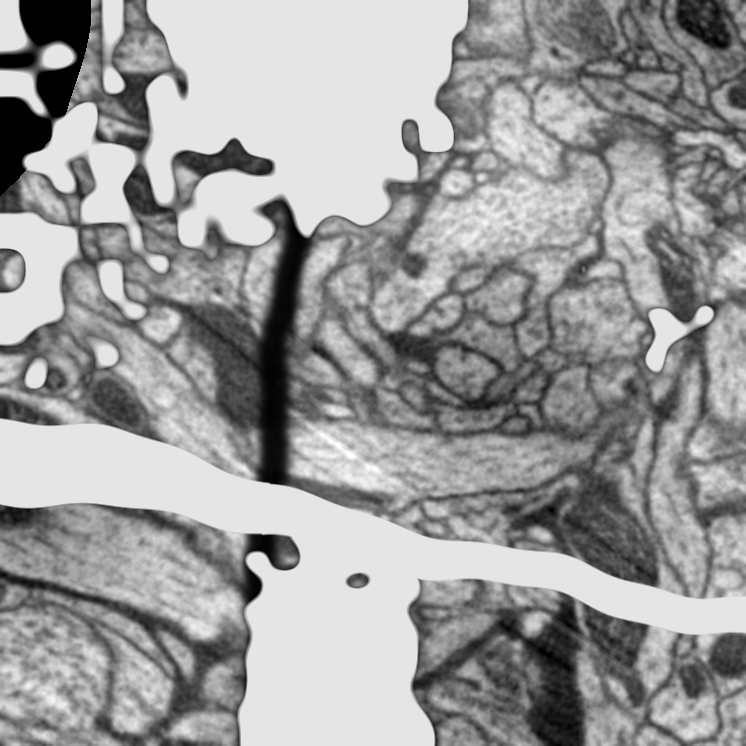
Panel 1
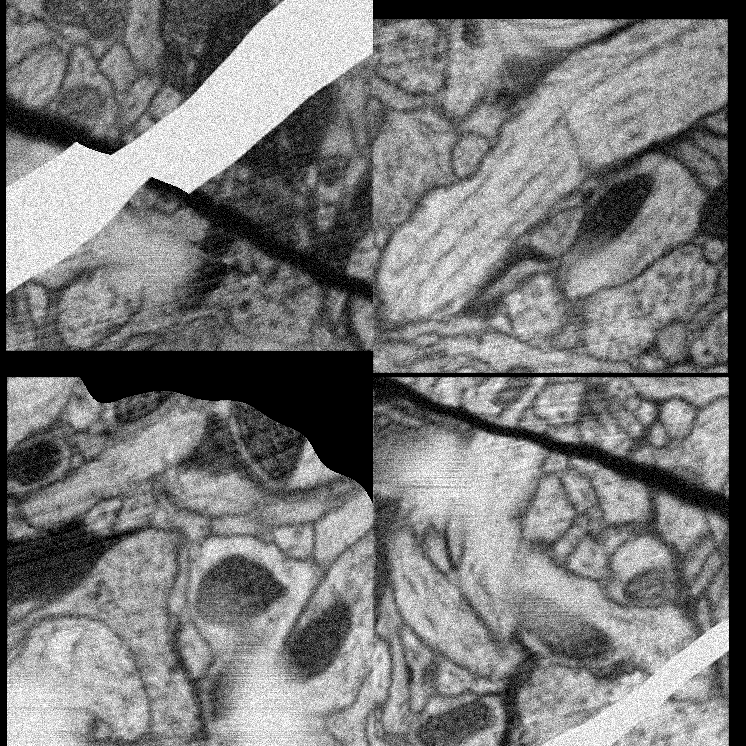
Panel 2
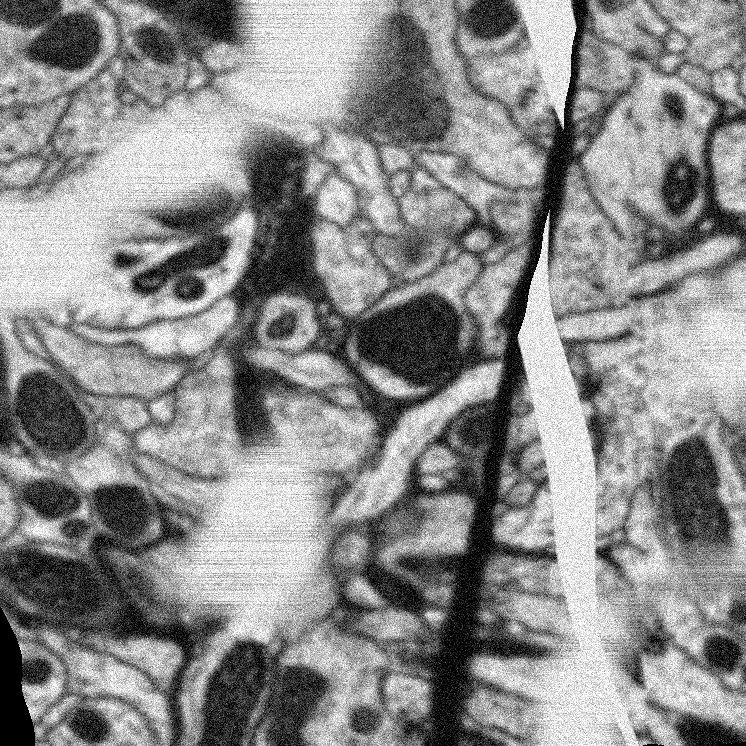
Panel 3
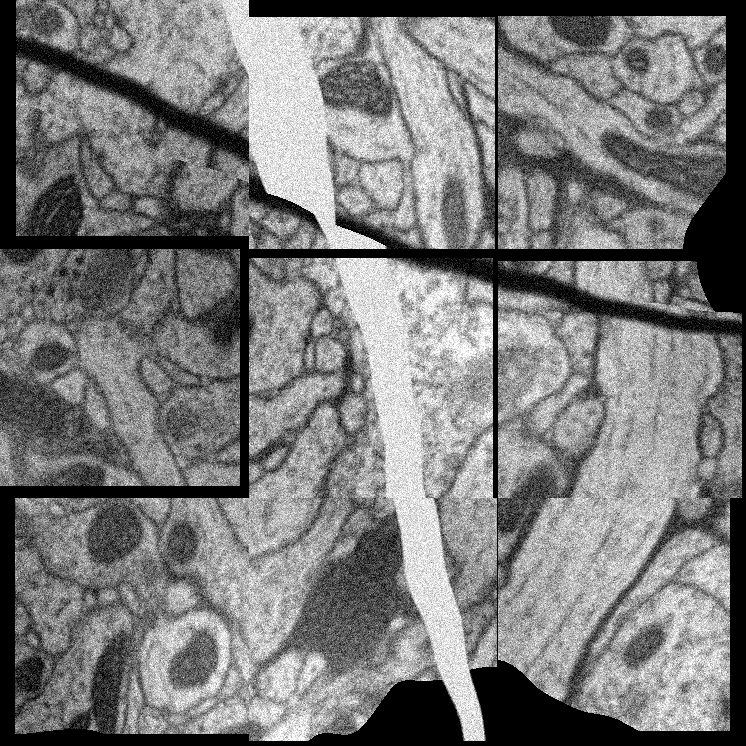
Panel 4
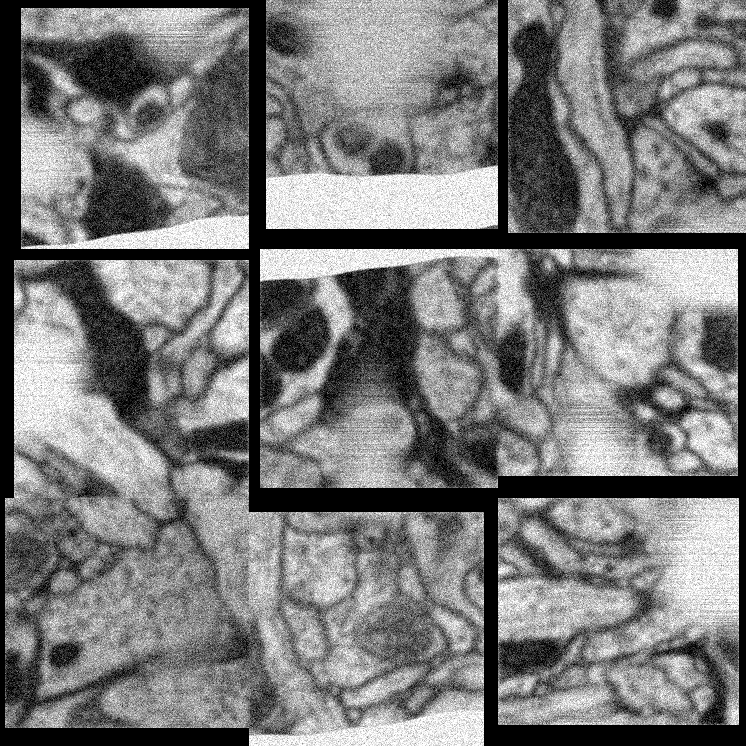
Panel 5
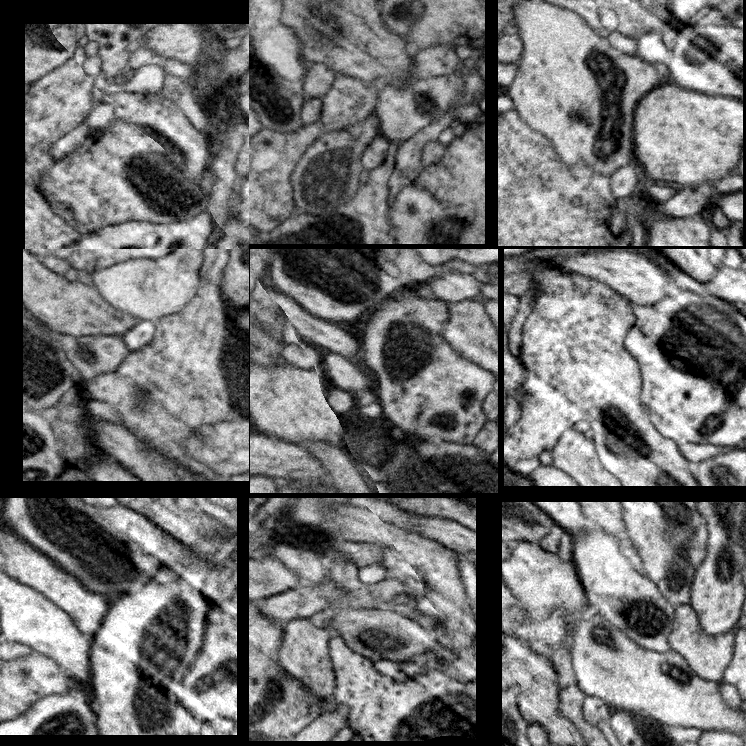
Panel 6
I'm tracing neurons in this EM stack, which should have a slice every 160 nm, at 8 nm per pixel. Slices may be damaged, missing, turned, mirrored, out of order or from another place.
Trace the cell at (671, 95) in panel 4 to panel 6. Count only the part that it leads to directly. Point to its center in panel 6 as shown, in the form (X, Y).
(717, 595)

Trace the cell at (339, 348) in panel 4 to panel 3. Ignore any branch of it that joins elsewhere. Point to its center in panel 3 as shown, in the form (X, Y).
(559, 255)

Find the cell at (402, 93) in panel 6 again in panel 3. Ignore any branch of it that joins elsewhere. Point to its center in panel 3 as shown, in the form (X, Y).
(448, 169)

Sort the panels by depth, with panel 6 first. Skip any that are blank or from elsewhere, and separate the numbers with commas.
6, 3, 5, 1, 2, 4

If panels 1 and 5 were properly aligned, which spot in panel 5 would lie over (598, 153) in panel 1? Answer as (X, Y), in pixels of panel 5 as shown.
(205, 534)

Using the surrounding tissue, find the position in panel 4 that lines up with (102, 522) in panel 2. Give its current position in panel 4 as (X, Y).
(310, 650)

